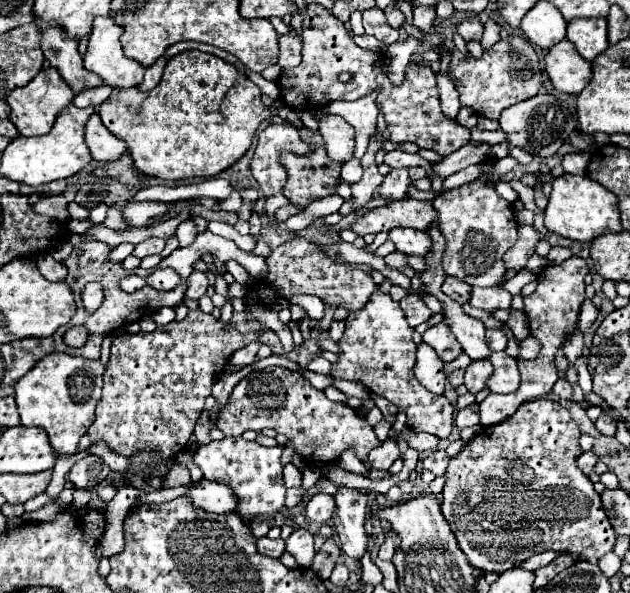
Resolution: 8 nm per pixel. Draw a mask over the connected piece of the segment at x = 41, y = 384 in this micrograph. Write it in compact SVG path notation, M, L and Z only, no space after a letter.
M58 351L46 355L16 383L16 403L22 425L44 427L58 455L74 455L80 437L94 421L94 409L102 397L102 375L104 365L100 359L72 357Z

